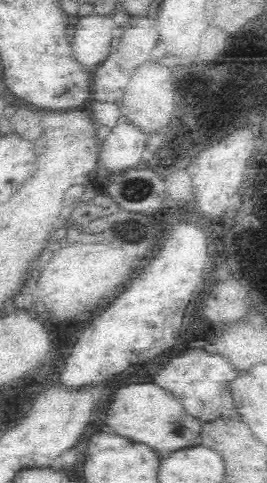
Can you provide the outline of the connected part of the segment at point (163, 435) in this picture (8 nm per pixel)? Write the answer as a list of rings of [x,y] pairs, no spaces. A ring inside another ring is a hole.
[[[130,383],[118,387],[106,409],[104,425],[108,425],[114,433],[126,439],[146,443],[154,451],[168,453],[196,445],[200,435],[200,425],[196,423],[196,419],[182,409],[182,405],[176,401],[172,393],[154,383]]]

